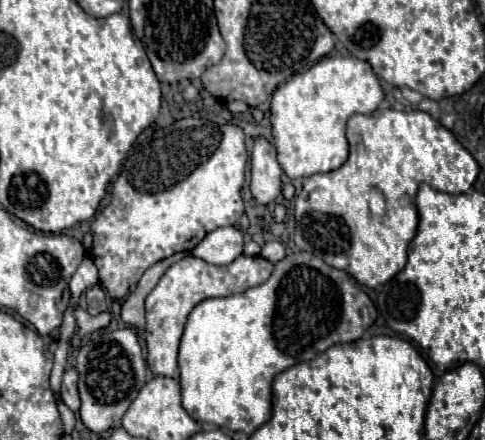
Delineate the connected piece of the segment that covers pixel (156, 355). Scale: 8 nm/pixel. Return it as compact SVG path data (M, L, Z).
M186 255L166 269L156 287L146 297L146 347L148 365L156 375L178 377L178 345L190 311L208 297L230 297L244 293L250 287L264 283L272 275L274 265L264 257L236 257L230 265L218 267L202 261L200 257Z

